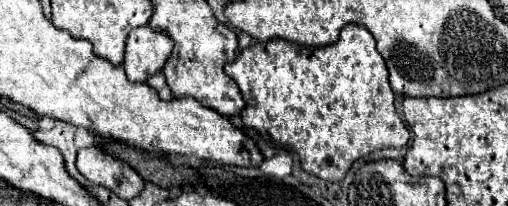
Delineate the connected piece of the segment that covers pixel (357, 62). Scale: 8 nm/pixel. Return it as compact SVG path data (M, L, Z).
M348 24L342 28L340 32L340 38L336 44L328 44L328 46L320 46L320 48L306 48L306 46L298 46L298 44L292 44L292 42L286 42L286 40L270 40L270 42L258 42L254 46L248 46L244 48L238 58L234 62L228 62L224 66L224 72L238 84L238 88L242 90L242 96L246 100L246 108L242 110L242 120L248 128L256 130L262 138L270 140L271 143L282 148L294 150L298 156L300 156L300 164L302 168L308 172L308 174L314 174L322 180L342 180L346 176L346 172L350 170L350 166L362 158L362 156L368 156L370 152L374 150L382 150L382 148L402 148L408 144L408 130L404 126L404 122L400 120L396 108L394 108L394 92L388 84L388 70L386 70L386 64L384 64L384 58L380 56L380 52L376 50L376 42L374 42L374 36L364 28L364 26L356 26L356 24Z

